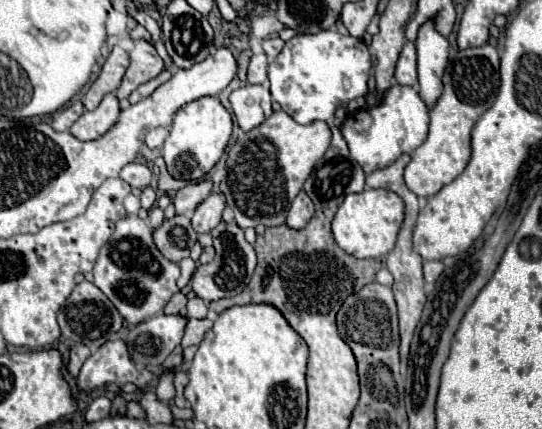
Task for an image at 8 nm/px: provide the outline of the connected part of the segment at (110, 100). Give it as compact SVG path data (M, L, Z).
M107 94L93 112L85 112L71 126L71 134L77 136L79 140L97 140L115 126L119 112L121 112L119 98L115 94Z

